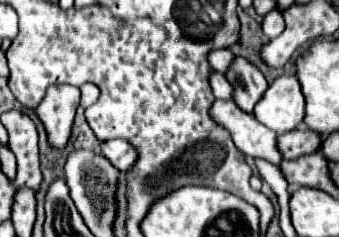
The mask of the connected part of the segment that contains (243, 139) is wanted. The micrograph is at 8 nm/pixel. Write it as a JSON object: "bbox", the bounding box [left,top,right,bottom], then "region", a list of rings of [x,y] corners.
{"bbox":[209,99,281,165],"region":[[[215,99],[209,115],[231,133],[231,139],[241,153],[267,159],[275,165],[281,163],[281,155],[277,153],[277,135],[255,121],[251,113],[239,109],[233,99]]]}

